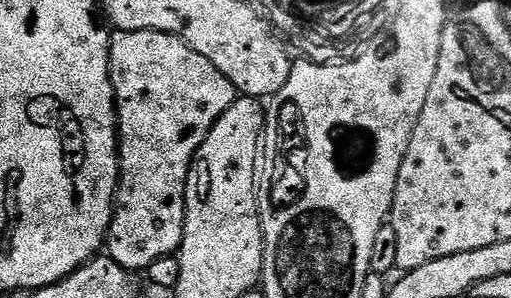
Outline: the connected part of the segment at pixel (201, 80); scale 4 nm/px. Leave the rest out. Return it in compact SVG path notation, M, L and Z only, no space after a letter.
M124 31L110 35L110 78L118 109L118 193L114 214L106 232L105 252L128 271L144 271L156 259L173 257L182 248L186 222L186 180L196 151L208 131L232 107L240 94L234 84L200 51L192 51L176 35L164 31Z

